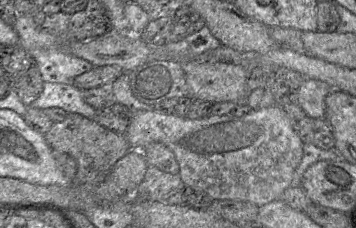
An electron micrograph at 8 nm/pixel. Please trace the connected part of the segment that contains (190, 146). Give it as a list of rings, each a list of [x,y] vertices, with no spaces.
[[[274,104],[248,114],[236,117],[208,115],[198,119],[180,117],[175,113],[163,114],[154,108],[131,113],[131,120],[125,138],[133,150],[141,151],[152,142],[161,142],[171,149],[179,164],[179,175],[183,183],[200,189],[213,200],[240,200],[263,206],[278,200],[291,186],[293,173],[303,156],[303,142],[292,128],[291,122],[282,107]]]

